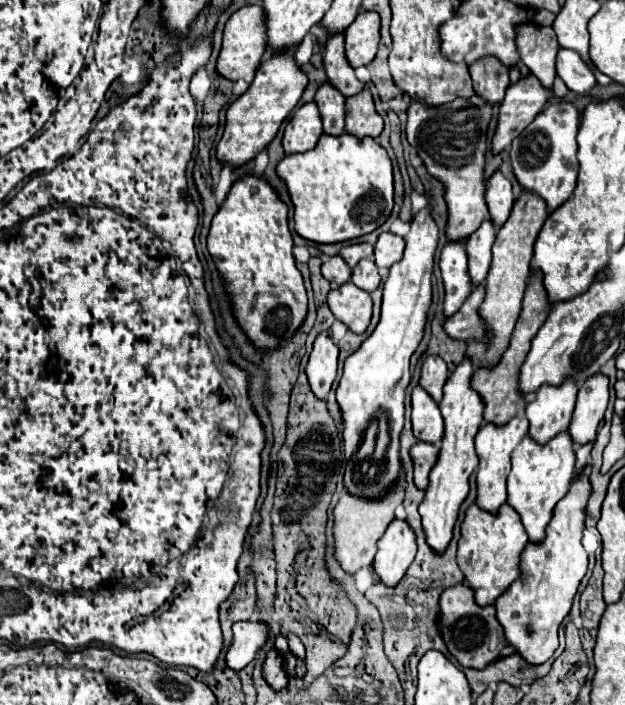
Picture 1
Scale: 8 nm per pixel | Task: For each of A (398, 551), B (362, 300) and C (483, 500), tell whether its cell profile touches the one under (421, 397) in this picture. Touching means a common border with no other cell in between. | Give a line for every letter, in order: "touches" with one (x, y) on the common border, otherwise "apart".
A: apart
B: apart
C: apart

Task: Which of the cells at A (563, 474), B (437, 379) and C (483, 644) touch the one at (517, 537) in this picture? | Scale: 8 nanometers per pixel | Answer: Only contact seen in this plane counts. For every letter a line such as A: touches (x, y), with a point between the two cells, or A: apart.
A: touches (520, 518)
B: apart
C: touches (475, 598)

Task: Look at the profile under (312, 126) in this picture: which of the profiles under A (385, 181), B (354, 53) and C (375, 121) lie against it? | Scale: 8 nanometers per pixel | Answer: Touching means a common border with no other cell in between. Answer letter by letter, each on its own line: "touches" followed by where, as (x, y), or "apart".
A: touches (308, 149)
B: apart
C: apart

